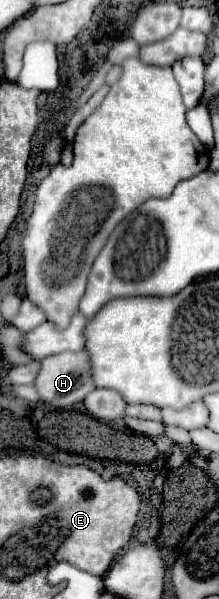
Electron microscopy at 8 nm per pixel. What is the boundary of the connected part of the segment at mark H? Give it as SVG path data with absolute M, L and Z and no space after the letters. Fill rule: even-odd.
M86 350L62 352L54 358L42 360L42 370L36 378L36 390L50 406L70 408L72 404L82 402L94 388L90 354Z

